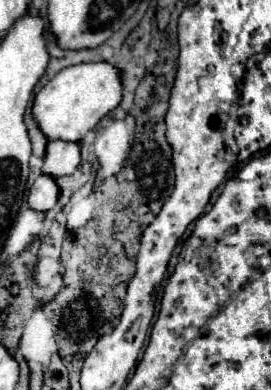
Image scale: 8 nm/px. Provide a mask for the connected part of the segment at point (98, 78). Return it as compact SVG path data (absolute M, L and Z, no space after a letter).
M107 62L97 64L77 64L63 68L55 78L51 78L35 96L31 116L47 140L79 142L97 122L115 110L121 102L121 76L119 70Z

